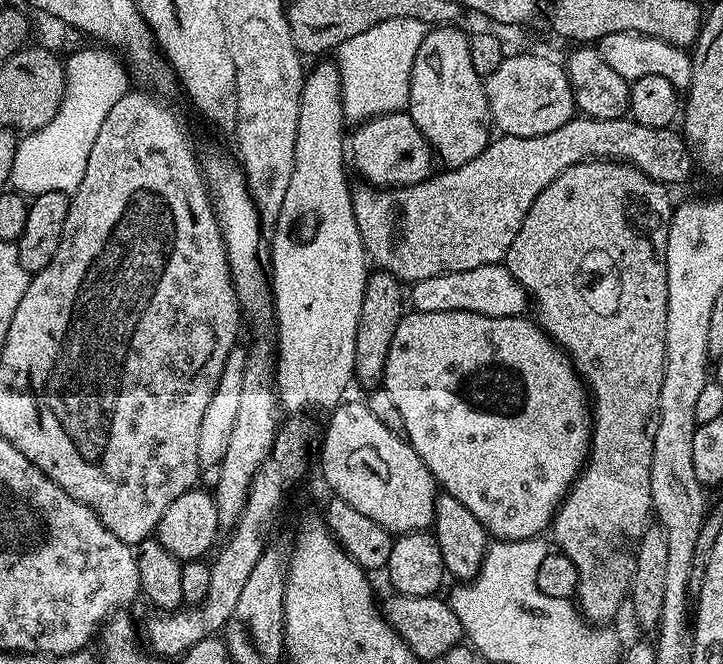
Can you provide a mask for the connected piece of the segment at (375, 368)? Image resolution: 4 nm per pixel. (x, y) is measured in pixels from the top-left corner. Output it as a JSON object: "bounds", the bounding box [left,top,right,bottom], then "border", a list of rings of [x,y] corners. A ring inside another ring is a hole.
{"bounds":[354,270,406,390],"border":[[[376,270],[369,275],[366,290],[362,298],[362,314],[358,318],[358,334],[354,346],[354,366],[356,367],[355,383],[361,384],[364,390],[371,390],[384,379],[386,354],[390,354],[390,342],[398,322],[406,312],[406,292],[401,281],[383,270]]]}

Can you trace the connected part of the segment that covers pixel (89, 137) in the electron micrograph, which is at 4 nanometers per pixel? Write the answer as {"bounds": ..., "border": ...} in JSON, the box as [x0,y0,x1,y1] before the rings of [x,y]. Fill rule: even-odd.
{"bounds":[10,48,130,198],"border":[[[80,48],[64,65],[64,101],[58,106],[54,118],[46,122],[37,132],[29,132],[19,137],[14,154],[14,164],[10,184],[15,191],[31,198],[43,192],[59,192],[72,190],[82,182],[86,174],[86,162],[90,158],[90,150],[94,146],[94,138],[98,138],[98,130],[102,130],[102,122],[106,122],[106,114],[110,114],[114,102],[130,91],[127,72],[108,54],[92,48]]]}

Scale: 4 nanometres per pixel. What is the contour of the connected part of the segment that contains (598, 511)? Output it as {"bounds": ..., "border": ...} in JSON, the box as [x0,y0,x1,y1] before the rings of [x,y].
{"bounds":[503,158,674,626],"border":[[[597,158],[583,160],[571,164],[538,198],[534,198],[534,206],[526,214],[514,242],[510,242],[510,250],[505,254],[503,263],[510,274],[528,293],[531,303],[536,308],[535,323],[539,324],[561,348],[568,354],[577,372],[580,373],[587,391],[590,393],[590,411],[592,413],[592,447],[588,450],[588,459],[572,488],[568,491],[556,516],[552,519],[550,533],[556,539],[555,547],[574,562],[578,570],[579,586],[576,588],[578,607],[585,620],[596,626],[604,626],[617,619],[616,611],[620,603],[627,601],[632,586],[632,575],[636,565],[636,548],[640,545],[642,534],[650,527],[653,515],[652,495],[650,494],[650,462],[654,458],[654,434],[658,434],[658,418],[660,417],[660,395],[664,381],[664,363],[666,362],[666,306],[668,305],[668,287],[666,286],[666,242],[668,227],[672,221],[674,200],[668,197],[669,189],[656,180],[651,180],[641,168],[634,168],[627,162]]]}

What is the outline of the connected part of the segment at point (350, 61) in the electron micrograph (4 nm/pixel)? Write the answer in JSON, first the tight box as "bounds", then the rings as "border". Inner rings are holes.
{"bounds":[334,18,422,122],"border":[[[390,18],[386,22],[370,26],[370,30],[362,30],[362,34],[354,34],[354,38],[342,42],[340,47],[335,49],[334,63],[340,70],[340,97],[344,103],[345,121],[363,122],[374,116],[385,116],[387,112],[399,112],[407,105],[412,67],[421,39],[422,25],[417,20]]]}

